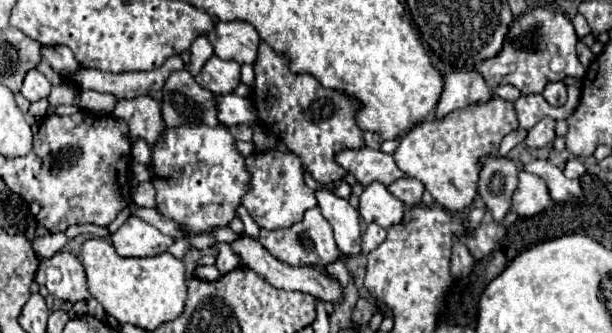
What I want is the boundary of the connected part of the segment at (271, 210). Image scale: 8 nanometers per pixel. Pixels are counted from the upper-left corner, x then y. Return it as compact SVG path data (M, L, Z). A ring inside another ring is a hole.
M280 150L254 152L244 160L244 166L250 174L250 182L246 194L242 196L242 206L250 212L250 216L256 220L260 228L266 230L290 228L292 224L304 218L304 212L308 208L316 206L314 190L306 186L302 162L296 154L280 152Z

